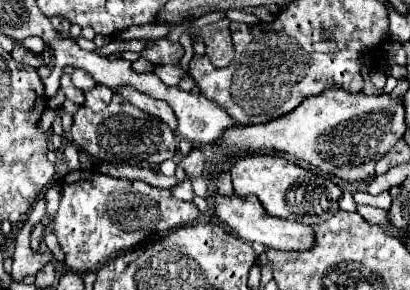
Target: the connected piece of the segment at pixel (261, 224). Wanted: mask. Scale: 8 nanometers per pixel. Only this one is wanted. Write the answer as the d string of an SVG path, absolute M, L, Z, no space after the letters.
M214 195L214 215L228 225L232 231L236 231L236 235L248 243L262 243L262 245L270 245L282 251L298 251L304 247L310 247L312 243L312 229L308 225L296 223L296 221L286 221L286 219L276 219L272 215L268 215L262 207L262 203L256 199L256 195L246 195L246 197L238 197L238 195Z

